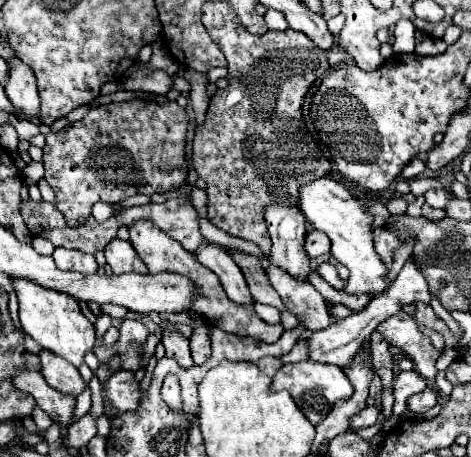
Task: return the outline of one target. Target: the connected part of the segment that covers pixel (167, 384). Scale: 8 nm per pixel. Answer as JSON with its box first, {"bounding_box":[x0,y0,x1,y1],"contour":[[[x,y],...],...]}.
{"bounding_box":[162,374,182,410],"contour":[[[170,374],[170,378],[164,380],[164,386],[162,386],[162,398],[164,402],[168,402],[170,408],[178,410],[182,406],[182,400],[180,400],[180,384],[178,384],[178,378]]]}

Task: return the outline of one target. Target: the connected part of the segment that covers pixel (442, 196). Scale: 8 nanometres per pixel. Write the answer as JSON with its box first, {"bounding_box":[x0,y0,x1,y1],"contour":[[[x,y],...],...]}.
{"bounding_box":[424,188,448,208],"contour":[[[440,188],[440,190],[428,190],[424,194],[424,198],[426,198],[426,204],[432,206],[432,208],[444,208],[446,202],[448,202],[448,194],[446,194],[444,188]]]}

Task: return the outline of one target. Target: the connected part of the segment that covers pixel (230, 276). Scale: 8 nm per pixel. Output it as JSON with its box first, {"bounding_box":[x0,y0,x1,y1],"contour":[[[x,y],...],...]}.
{"bounding_box":[194,244,254,310],"contour":[[[202,244],[194,254],[200,264],[204,264],[208,270],[212,270],[220,278],[220,282],[232,302],[236,302],[240,306],[248,306],[250,310],[254,308],[252,306],[254,300],[248,294],[244,276],[240,274],[240,268],[232,262],[232,258],[228,258],[228,252],[224,248],[220,248],[218,244],[210,244],[210,246]]]}

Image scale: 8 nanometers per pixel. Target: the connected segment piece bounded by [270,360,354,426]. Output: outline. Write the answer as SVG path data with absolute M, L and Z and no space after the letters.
M298 362L298 364L284 364L276 376L272 378L270 384L272 390L288 390L296 402L296 406L300 408L300 412L316 426L318 422L322 422L328 412L332 410L334 402L340 398L348 398L352 396L352 384L346 378L346 374L342 372L340 366L332 366L332 364L318 364L318 362Z

